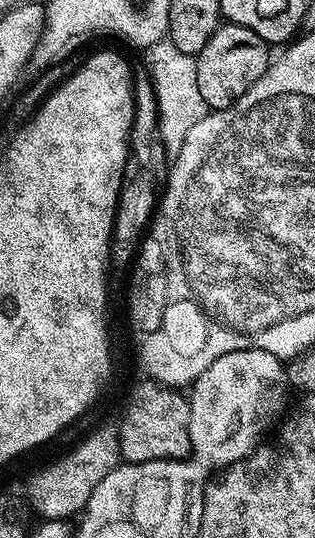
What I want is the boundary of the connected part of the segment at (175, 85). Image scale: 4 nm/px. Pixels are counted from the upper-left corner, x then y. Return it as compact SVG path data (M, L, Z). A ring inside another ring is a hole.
M168 40L156 42L148 47L147 54L149 54L147 69L150 78L153 79L161 117L161 139L165 145L166 155L174 156L183 146L187 132L190 132L199 120L203 120L207 113L203 96L199 93L197 59L187 52L179 52L179 48L175 48L175 44Z

